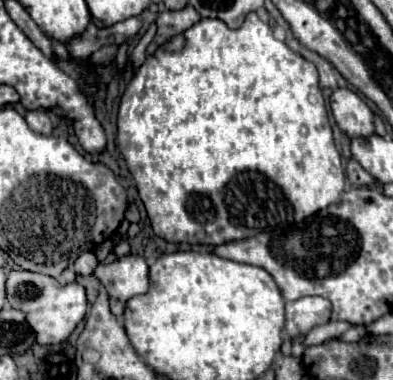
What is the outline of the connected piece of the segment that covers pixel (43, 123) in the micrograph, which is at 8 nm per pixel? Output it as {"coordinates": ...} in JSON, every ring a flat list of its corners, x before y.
{"coordinates":[[37,108,37,110,29,110,25,114,25,120,29,124,31,130,39,132,39,134,45,134,49,136,51,130,53,130,53,124,51,124,51,118,49,118,49,112,45,108]]}

